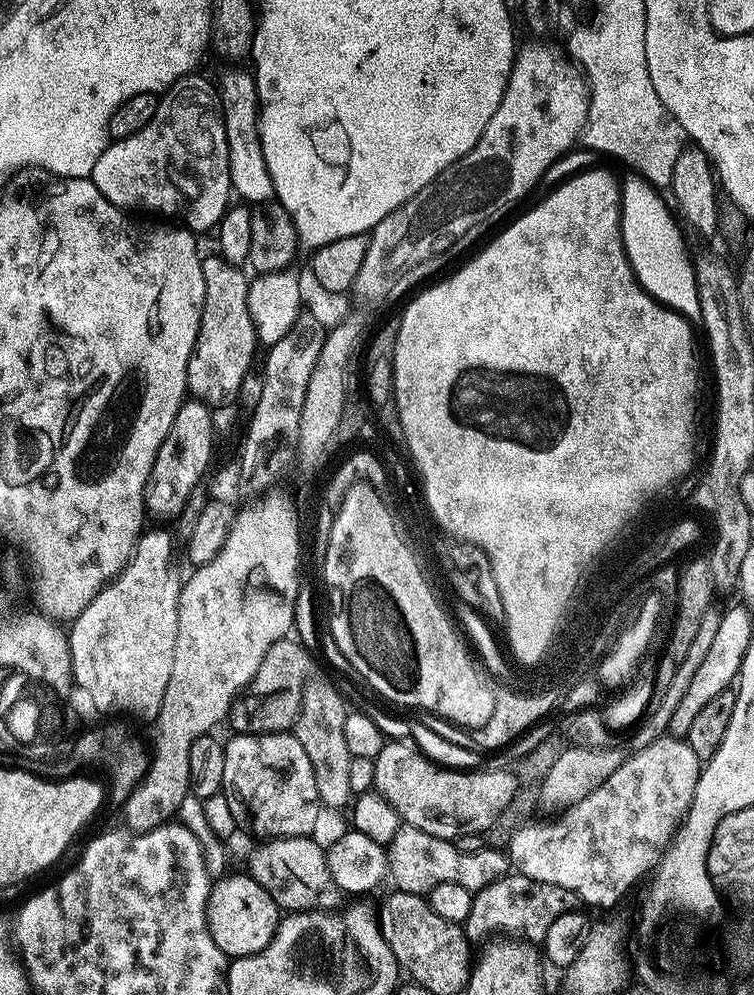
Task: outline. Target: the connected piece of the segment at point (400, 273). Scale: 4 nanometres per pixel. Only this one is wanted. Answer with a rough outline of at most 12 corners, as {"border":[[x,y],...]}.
{"border":[[521,47],[482,138],[372,229],[356,288],[423,285],[581,139],[581,75]]}

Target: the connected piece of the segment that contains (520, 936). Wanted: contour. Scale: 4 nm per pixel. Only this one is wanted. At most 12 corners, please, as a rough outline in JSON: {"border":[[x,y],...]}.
{"border":[[509,874],[475,892],[471,919],[536,946],[575,894]]}

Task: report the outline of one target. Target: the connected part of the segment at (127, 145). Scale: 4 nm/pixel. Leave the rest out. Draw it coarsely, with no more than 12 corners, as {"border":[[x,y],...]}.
{"border":[[201,74],[109,143],[91,179],[115,208],[193,233],[230,207],[217,89]]}

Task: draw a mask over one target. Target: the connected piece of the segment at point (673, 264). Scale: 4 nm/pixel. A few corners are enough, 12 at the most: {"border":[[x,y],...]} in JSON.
{"border":[[634,172],[620,228],[639,284],[690,324],[695,267],[663,195]]}

